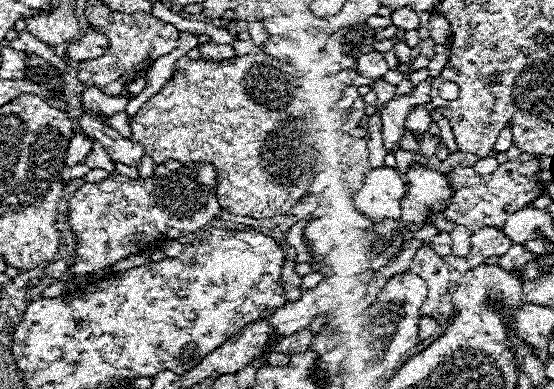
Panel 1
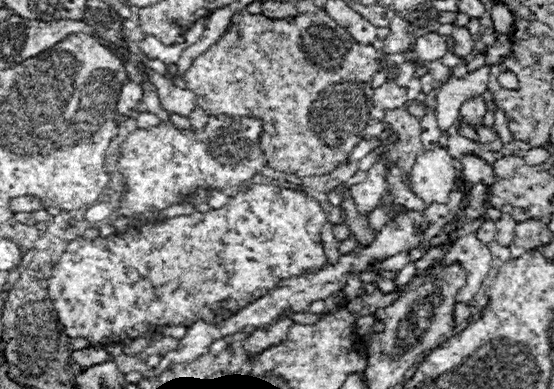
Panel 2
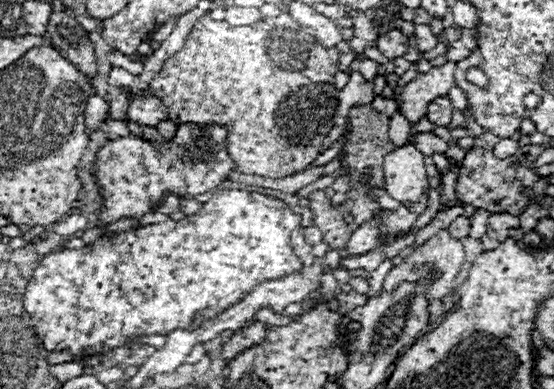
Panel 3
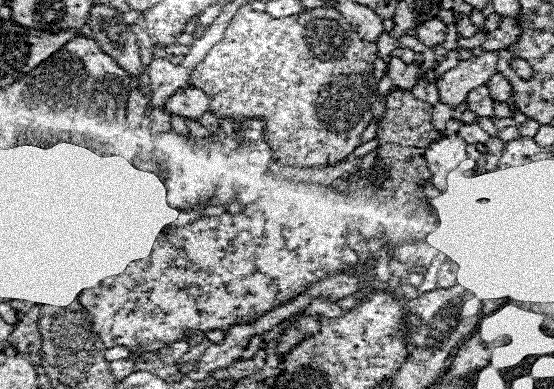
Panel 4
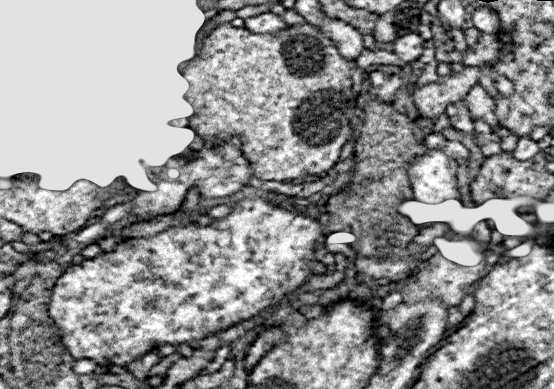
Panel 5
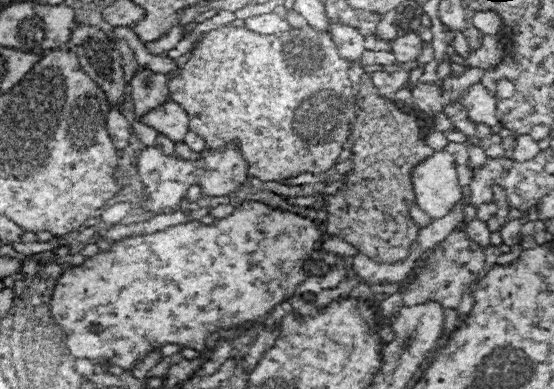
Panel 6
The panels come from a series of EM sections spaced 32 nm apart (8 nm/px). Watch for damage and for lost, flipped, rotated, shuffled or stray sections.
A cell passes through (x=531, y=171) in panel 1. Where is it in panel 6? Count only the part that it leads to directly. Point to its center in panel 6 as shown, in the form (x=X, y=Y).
(x=525, y=183)

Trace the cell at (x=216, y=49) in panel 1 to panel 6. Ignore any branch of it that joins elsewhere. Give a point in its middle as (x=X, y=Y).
(x=269, y=23)

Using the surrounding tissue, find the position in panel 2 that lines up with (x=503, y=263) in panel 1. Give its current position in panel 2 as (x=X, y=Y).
(x=546, y=255)

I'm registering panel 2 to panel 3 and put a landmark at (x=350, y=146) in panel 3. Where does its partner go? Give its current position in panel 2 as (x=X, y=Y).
(x=382, y=146)

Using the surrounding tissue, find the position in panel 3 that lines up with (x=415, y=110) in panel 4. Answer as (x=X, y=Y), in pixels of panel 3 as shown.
(x=374, y=122)

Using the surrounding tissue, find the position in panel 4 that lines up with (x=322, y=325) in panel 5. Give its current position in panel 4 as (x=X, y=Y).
(x=354, y=314)

